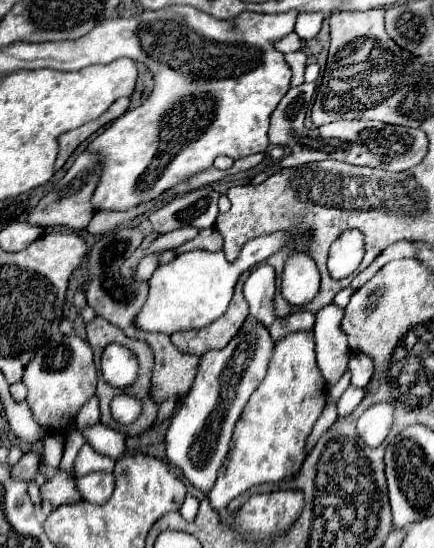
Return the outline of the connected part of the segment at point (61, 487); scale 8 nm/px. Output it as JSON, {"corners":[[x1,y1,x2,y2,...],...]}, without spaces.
{"corners":[[58,470,42,488,40,488,42,502,50,502,52,506,62,506,68,502,80,500,80,492,76,490,76,478,68,476,64,470]]}

